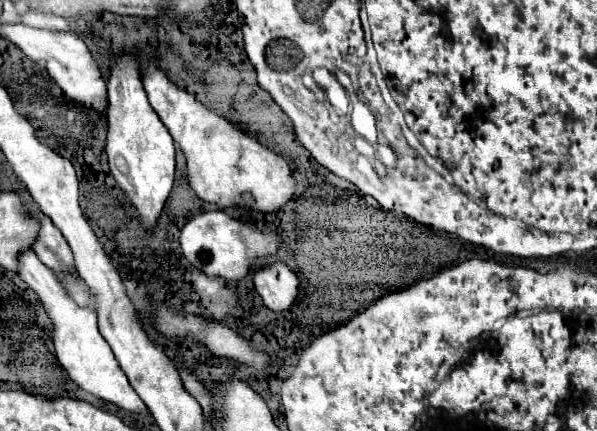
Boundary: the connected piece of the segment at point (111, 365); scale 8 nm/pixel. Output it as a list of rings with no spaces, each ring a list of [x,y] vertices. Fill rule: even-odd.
[[[31,248],[19,254],[17,274],[39,294],[39,302],[47,310],[55,326],[53,344],[55,344],[57,360],[67,370],[71,380],[77,382],[83,390],[91,392],[93,396],[113,402],[115,406],[123,410],[147,412],[143,400],[137,396],[137,392],[129,384],[125,372],[121,372],[121,366],[117,364],[117,358],[113,356],[113,350],[109,348],[107,340],[101,336],[99,324],[97,324],[97,312],[93,308],[79,308],[77,304],[73,304],[73,300],[69,300],[69,296],[61,288],[57,276],[41,260],[37,260],[37,254]]]

